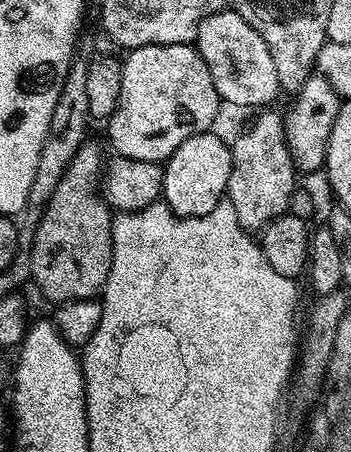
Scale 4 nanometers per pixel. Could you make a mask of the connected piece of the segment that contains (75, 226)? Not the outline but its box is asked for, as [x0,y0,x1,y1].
[31,149,114,303]

